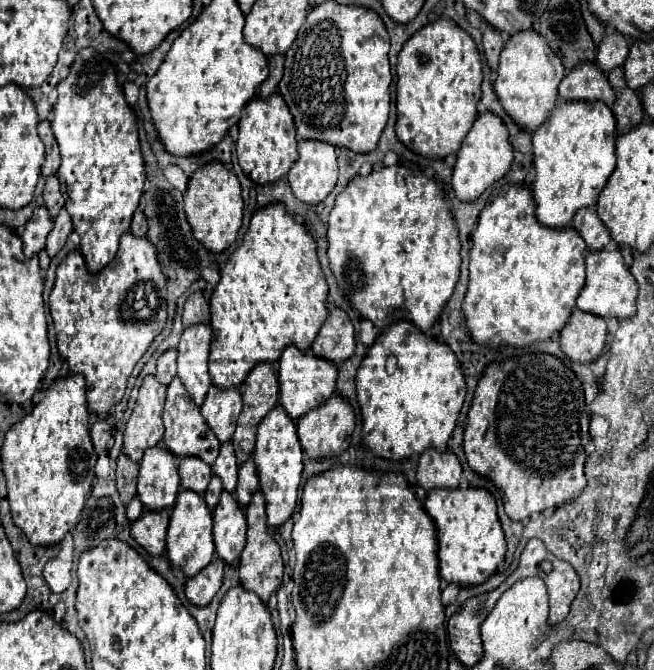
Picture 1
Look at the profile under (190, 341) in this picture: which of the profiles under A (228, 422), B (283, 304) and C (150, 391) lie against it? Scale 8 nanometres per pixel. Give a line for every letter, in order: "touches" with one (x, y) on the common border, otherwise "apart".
A: touches (205, 395)
B: touches (208, 353)
C: apart

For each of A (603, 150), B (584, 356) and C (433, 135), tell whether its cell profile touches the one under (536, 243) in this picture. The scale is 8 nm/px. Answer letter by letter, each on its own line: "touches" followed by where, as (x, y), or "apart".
A: touches (538, 219)
B: touches (566, 321)
C: apart

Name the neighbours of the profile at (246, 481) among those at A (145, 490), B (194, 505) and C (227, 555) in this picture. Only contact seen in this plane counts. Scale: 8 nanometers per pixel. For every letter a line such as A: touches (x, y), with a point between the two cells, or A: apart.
A: apart
B: apart
C: touches (237, 500)

